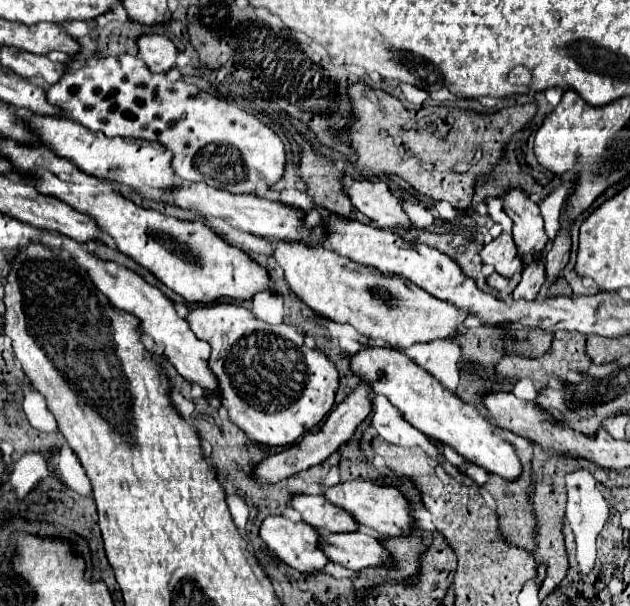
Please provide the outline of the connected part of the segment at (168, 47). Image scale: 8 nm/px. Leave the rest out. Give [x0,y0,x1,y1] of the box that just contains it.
[137,34,177,72]

